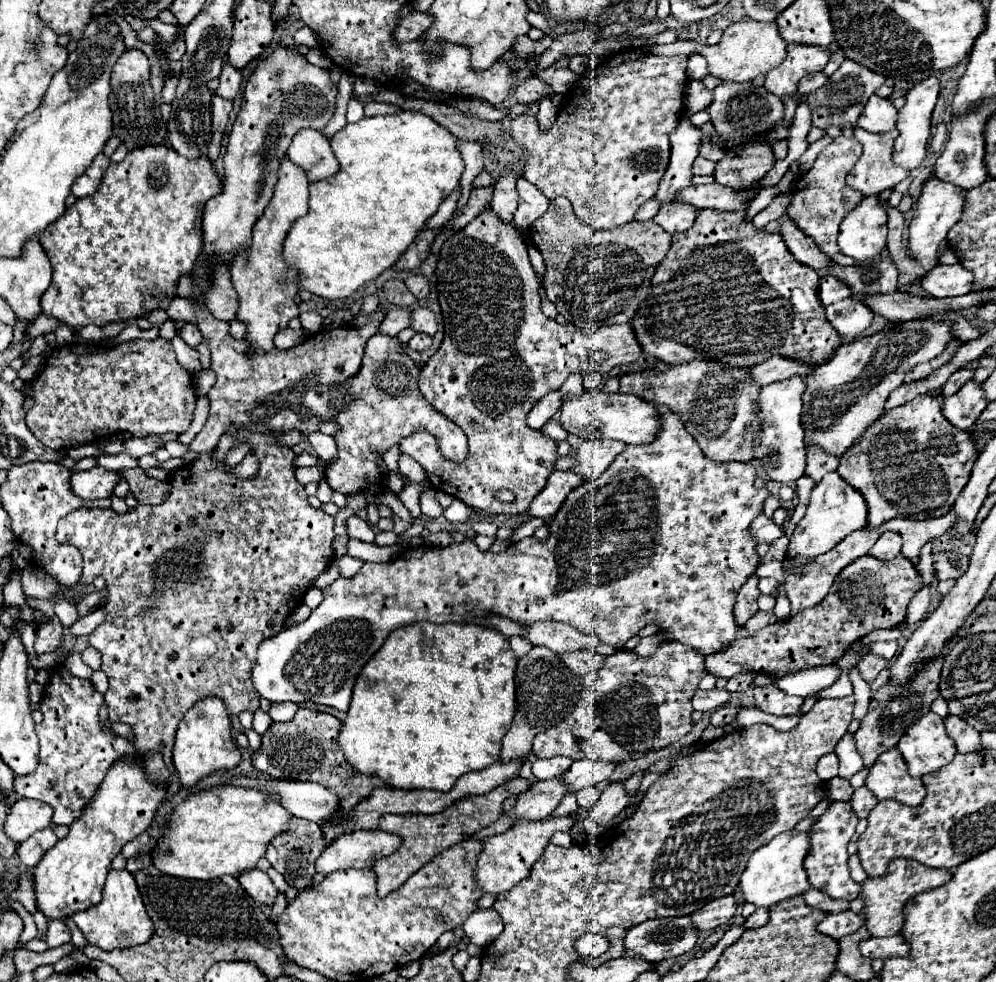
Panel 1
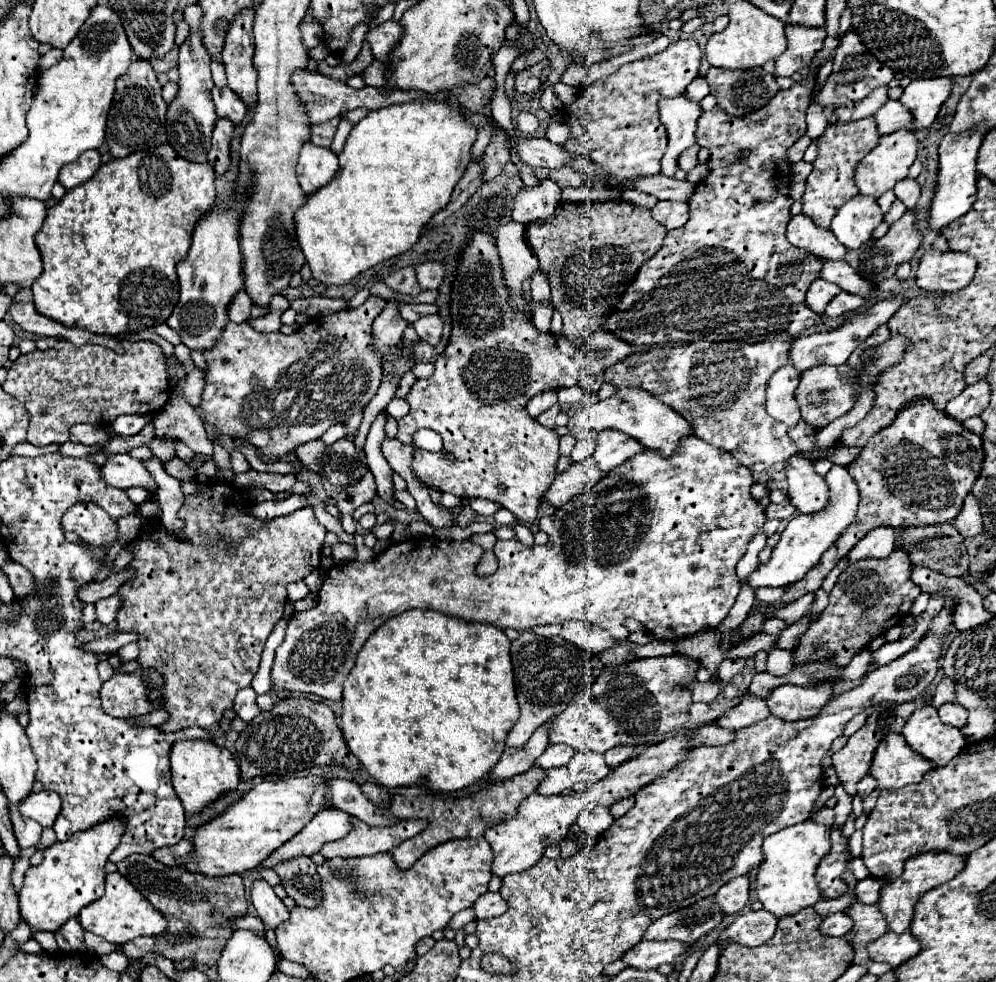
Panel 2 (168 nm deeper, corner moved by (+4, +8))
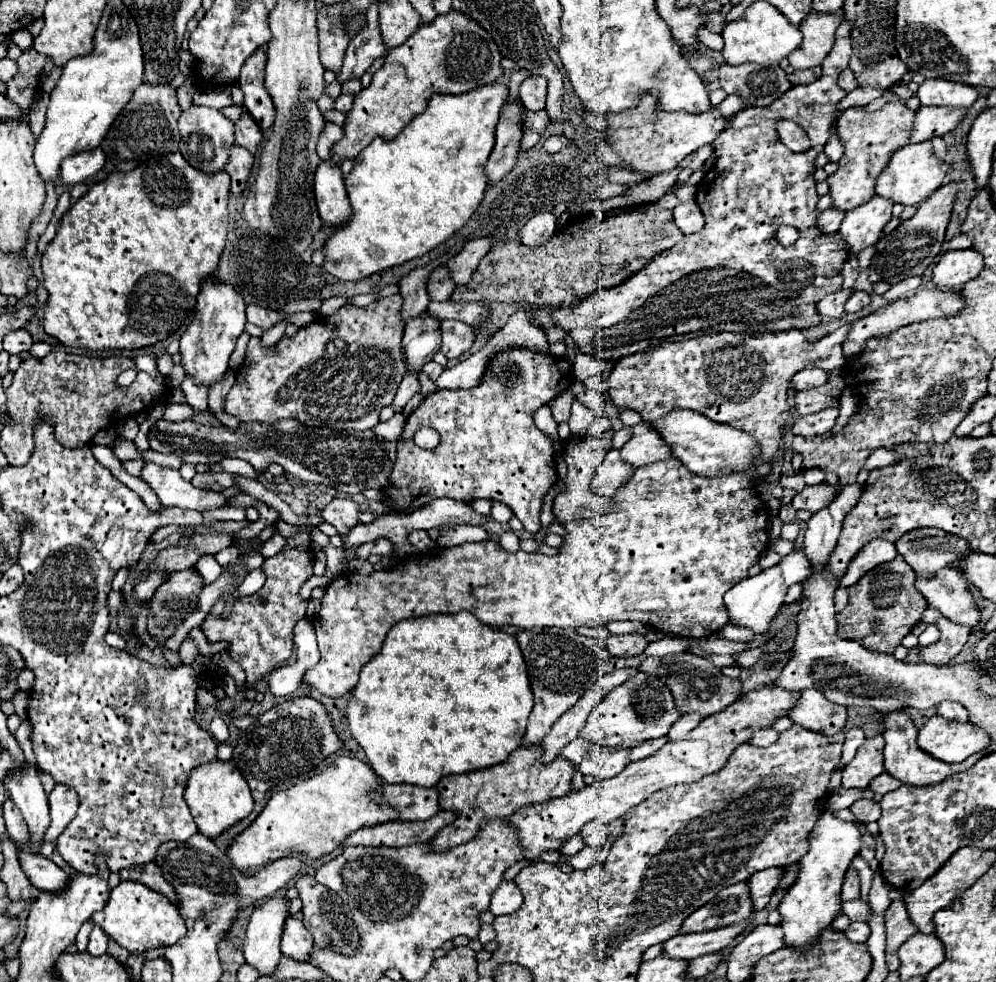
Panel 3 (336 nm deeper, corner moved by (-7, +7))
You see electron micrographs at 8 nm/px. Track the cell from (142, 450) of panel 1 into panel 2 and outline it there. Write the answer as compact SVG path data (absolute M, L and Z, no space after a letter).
M173 356L169 360L171 360L173 368L177 370L179 386L173 390L175 392L173 402L163 406L153 420L155 436L159 436L159 438L175 436L175 438L183 440L193 452L211 458L213 456L213 444L205 432L205 424L203 424L199 412L193 406L189 406L181 396L177 396L177 392L183 386L183 380L185 380L185 370L181 368L181 364Z

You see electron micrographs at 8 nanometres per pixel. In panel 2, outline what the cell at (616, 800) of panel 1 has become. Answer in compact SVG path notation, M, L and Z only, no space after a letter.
M593 808L593 810L582 810L577 818L579 830L585 832L589 838L599 838L611 824L613 816L609 808Z

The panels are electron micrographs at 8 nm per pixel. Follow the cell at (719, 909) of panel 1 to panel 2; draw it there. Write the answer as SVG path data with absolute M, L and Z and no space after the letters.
M737 876L735 880L727 882L723 888L719 888L715 898L725 914L737 914L749 900L749 876Z

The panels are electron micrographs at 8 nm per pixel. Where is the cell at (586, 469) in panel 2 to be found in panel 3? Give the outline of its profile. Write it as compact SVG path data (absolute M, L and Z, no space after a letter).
M612 449L612 451L608 451L606 459L600 463L600 467L590 483L590 491L596 495L602 495L602 497L612 497L614 491L630 479L632 471L634 471L634 467L626 465L620 459L618 449Z

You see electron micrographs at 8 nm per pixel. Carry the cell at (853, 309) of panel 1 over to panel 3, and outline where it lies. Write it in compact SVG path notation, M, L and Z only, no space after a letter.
M854 291L850 295L850 299L846 301L846 313L854 313L854 311L860 311L864 307L870 305L870 295L866 291Z

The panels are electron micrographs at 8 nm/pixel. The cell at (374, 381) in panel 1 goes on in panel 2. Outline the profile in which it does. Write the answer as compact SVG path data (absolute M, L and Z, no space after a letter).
M387 300L383 312L373 322L373 340L375 348L379 348L381 356L387 356L393 346L397 346L403 338L403 330L409 326L407 320L399 316L399 300Z

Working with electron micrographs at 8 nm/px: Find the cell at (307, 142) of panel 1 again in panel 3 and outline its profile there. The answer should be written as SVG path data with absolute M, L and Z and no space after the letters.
M322 161L314 173L314 195L322 221L330 225L342 225L350 205L346 201L342 169L334 161Z

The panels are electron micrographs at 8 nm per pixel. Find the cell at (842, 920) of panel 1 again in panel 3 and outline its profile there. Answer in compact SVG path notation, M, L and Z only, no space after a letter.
M850 923L848 929L844 931L844 935L852 943L866 943L866 939L870 935L870 927L868 927L868 923Z

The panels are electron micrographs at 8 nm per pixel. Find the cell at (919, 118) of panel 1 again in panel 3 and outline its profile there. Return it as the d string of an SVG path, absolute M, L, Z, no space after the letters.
M926 79L916 97L922 105L946 105L968 109L976 101L976 89L972 85L944 81L944 79Z

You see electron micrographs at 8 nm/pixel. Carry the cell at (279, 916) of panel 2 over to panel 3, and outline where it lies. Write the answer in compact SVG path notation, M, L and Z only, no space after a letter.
M288 915L284 921L284 929L282 929L282 945L280 945L282 953L296 961L308 961L312 947L314 947L314 939L310 937L302 921Z

